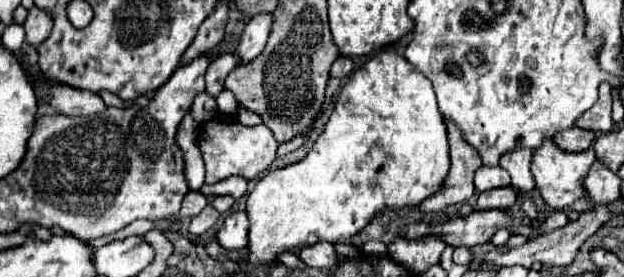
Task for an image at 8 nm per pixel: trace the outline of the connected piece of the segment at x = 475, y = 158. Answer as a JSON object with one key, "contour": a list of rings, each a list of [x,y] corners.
{"contour":[[[447,121],[447,131],[451,147],[451,171],[439,193],[418,205],[425,213],[439,213],[449,205],[467,203],[475,193],[473,175],[481,167],[481,159],[477,151],[461,139],[459,129],[451,121]]]}

